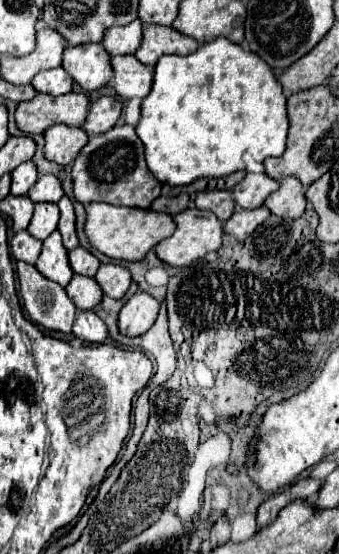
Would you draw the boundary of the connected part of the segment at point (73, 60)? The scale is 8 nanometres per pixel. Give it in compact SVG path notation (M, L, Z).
M81 44L73 48L67 46L61 66L85 92L99 90L113 78L111 58L101 44Z

